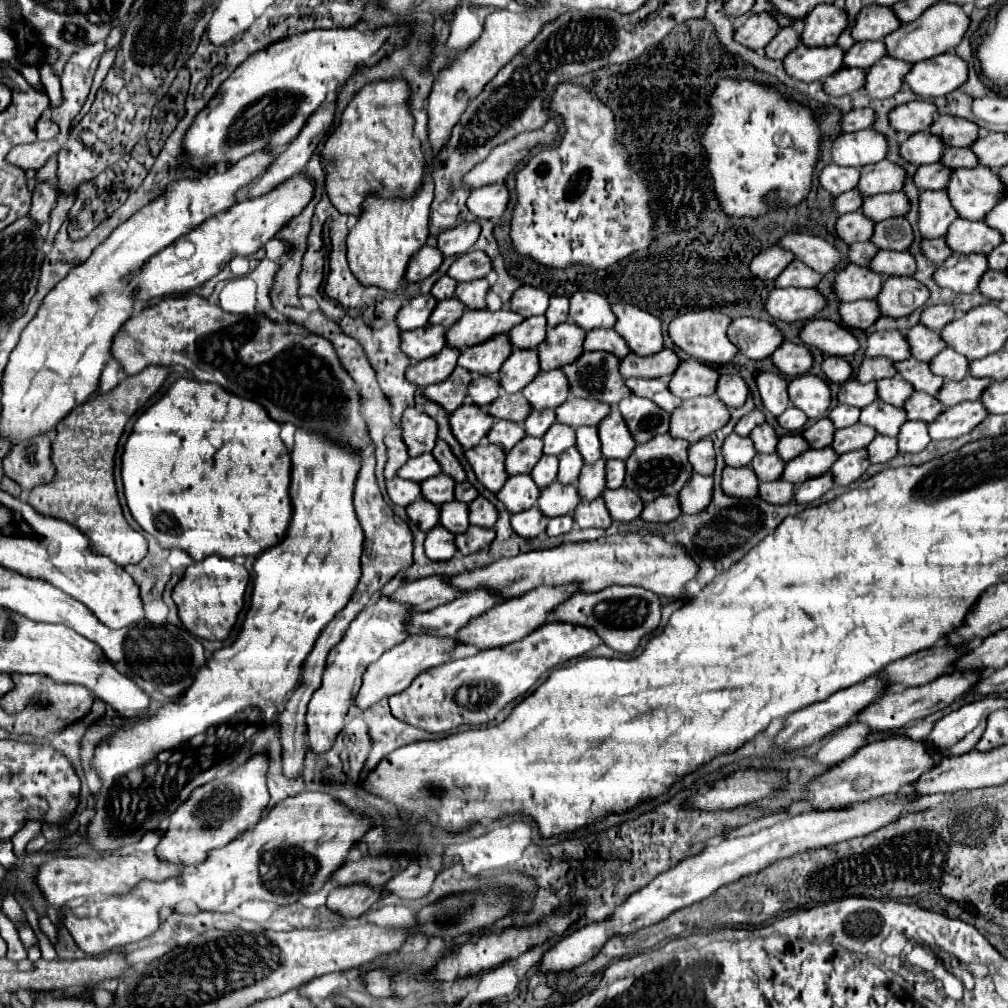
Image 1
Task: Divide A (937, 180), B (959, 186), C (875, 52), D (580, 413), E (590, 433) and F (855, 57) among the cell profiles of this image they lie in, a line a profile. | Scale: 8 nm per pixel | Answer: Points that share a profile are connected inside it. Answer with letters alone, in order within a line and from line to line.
A
B
C F
D
E

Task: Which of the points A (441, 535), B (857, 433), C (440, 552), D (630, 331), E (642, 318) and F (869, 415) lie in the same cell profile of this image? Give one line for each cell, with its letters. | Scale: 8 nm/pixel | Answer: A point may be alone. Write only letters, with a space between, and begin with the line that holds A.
A C
B
D E
F

